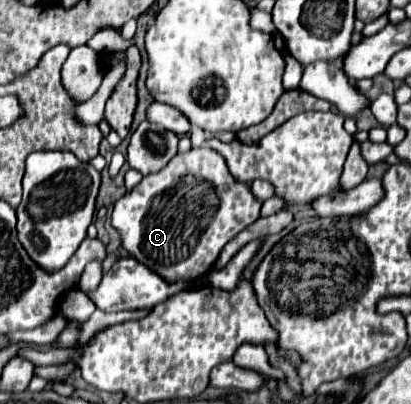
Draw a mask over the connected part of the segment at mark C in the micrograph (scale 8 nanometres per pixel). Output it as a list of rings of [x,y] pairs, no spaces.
[[[201,146],[185,154],[177,154],[163,170],[147,174],[129,194],[115,202],[111,222],[121,234],[123,248],[139,262],[171,282],[177,282],[179,278],[191,278],[193,282],[213,268],[219,252],[231,238],[235,238],[243,228],[259,218],[261,202],[251,196],[253,194],[247,184],[233,180],[223,156],[207,146]]]

